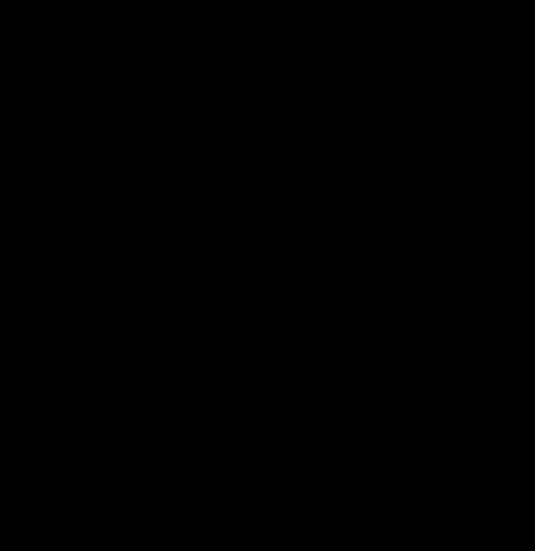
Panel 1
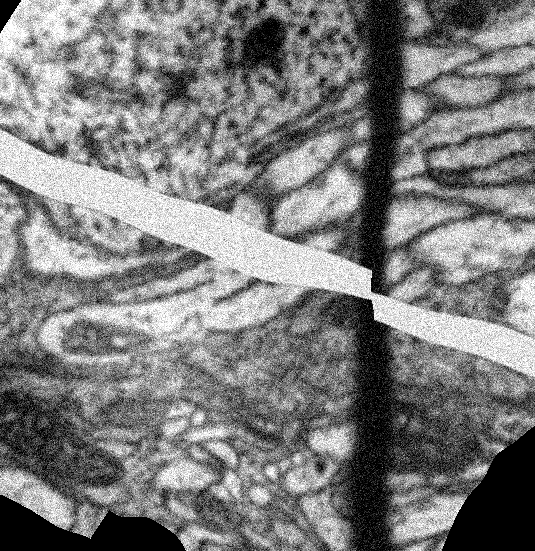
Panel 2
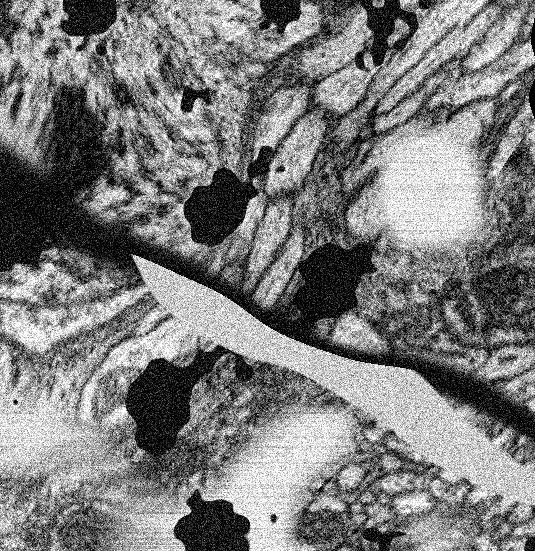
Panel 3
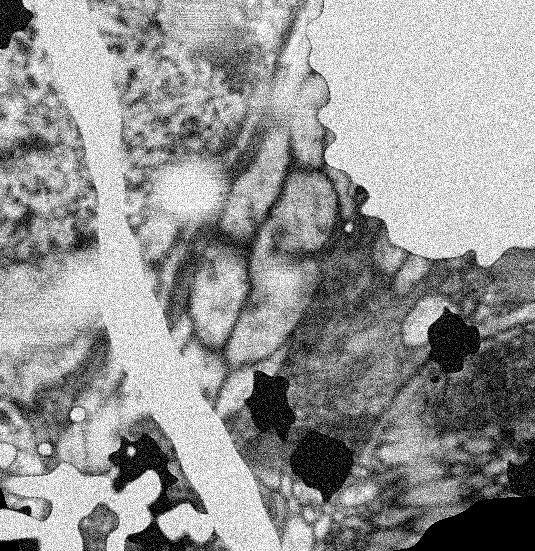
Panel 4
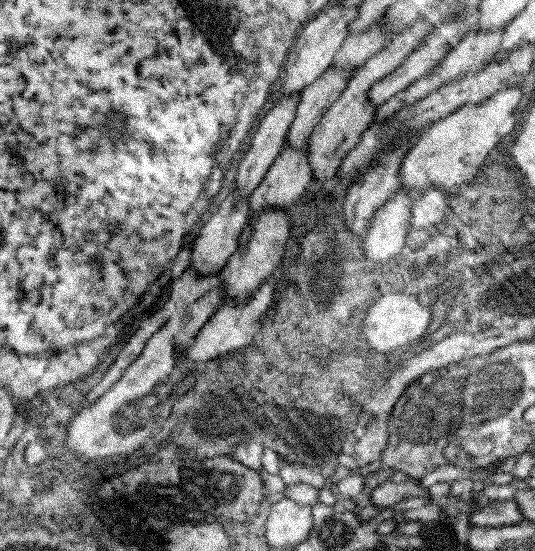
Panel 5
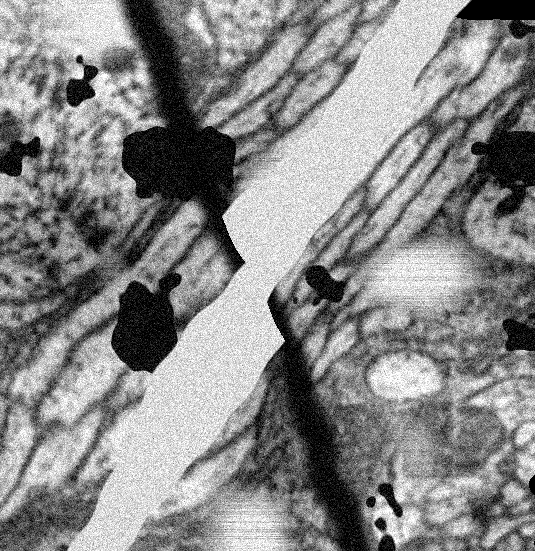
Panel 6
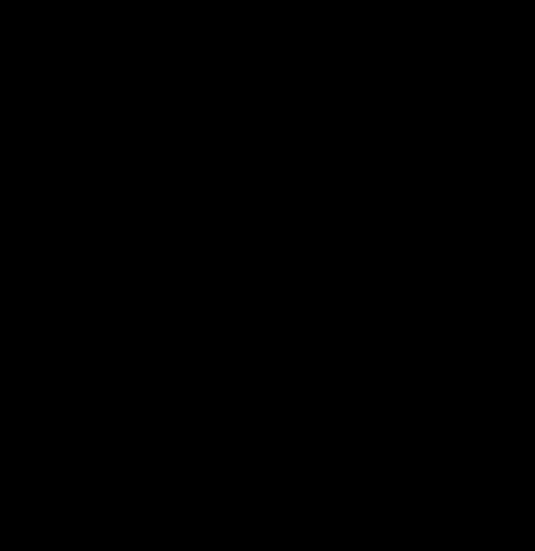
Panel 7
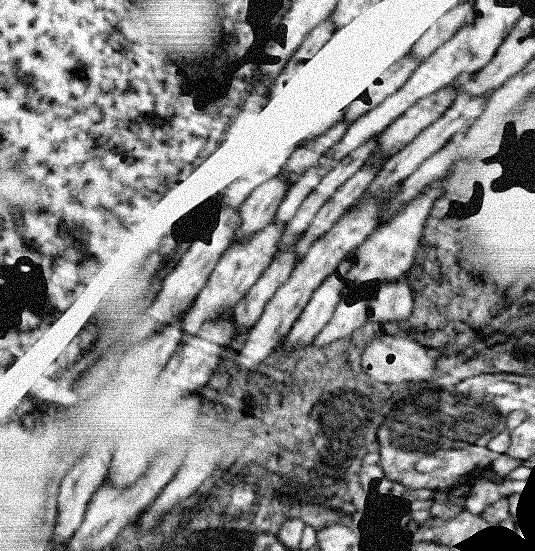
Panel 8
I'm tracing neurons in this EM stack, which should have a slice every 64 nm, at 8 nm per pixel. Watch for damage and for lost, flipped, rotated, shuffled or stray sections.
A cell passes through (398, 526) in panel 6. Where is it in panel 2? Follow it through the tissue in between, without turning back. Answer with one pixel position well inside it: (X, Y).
(319, 473)

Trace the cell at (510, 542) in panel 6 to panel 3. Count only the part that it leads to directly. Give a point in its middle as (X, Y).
(522, 513)

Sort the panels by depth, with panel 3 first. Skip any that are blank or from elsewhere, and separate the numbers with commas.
3, 2, 5, 4, 8, 6

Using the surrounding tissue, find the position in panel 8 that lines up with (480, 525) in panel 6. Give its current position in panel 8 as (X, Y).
(471, 491)

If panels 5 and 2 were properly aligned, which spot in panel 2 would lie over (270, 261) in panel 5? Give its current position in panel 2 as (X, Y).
(310, 235)

